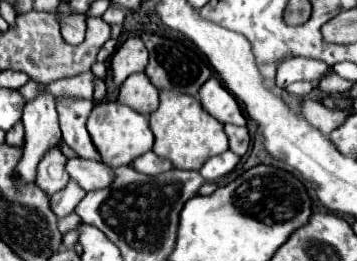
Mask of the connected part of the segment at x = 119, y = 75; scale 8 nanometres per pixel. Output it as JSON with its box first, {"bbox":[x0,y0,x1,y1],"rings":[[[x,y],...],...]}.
{"bbox":[111,37,147,85],"rings":[[[129,37],[111,57],[111,71],[115,85],[121,85],[129,75],[147,67],[147,49],[141,37]]]}

